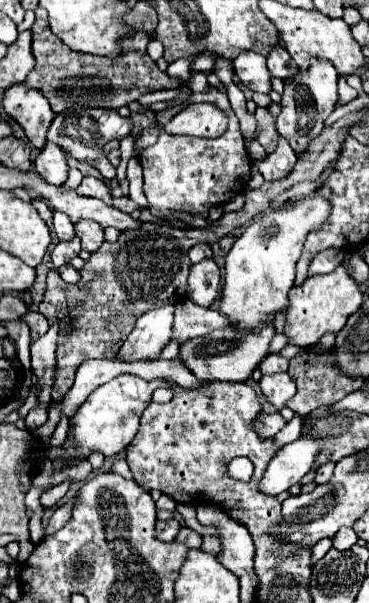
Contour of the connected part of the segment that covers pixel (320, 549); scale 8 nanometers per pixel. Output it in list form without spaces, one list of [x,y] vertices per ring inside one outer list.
[[[322,539],[320,543],[316,543],[316,547],[312,547],[312,563],[310,563],[310,567],[314,567],[330,551],[330,547],[332,547],[330,539]]]

